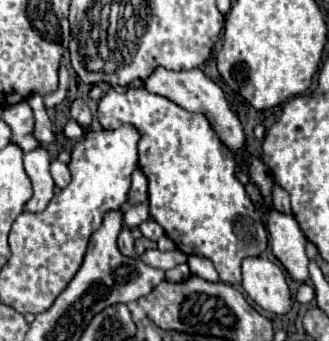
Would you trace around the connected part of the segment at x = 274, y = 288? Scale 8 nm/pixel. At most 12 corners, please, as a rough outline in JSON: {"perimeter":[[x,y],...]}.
{"perimeter":[[245,258],[243,288],[263,310],[291,312],[283,270],[269,258]]}

